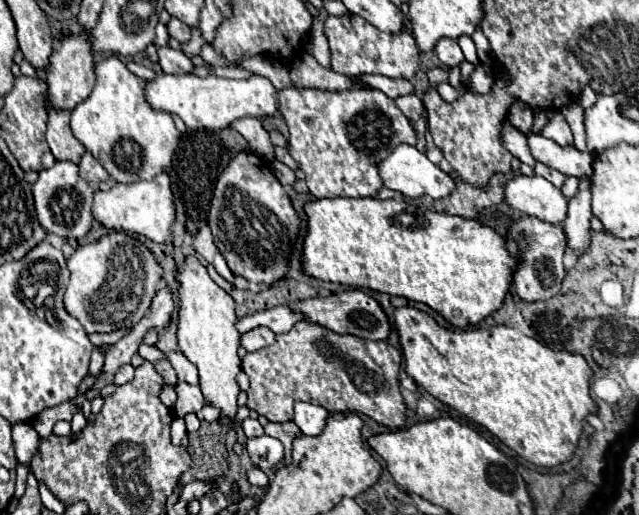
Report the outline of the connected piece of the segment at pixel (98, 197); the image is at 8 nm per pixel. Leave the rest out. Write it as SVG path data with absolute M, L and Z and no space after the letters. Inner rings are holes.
M158 174L154 180L140 180L134 184L114 184L112 190L94 192L92 204L94 220L106 230L124 230L126 234L140 234L152 242L166 242L174 224L174 202L168 174Z

